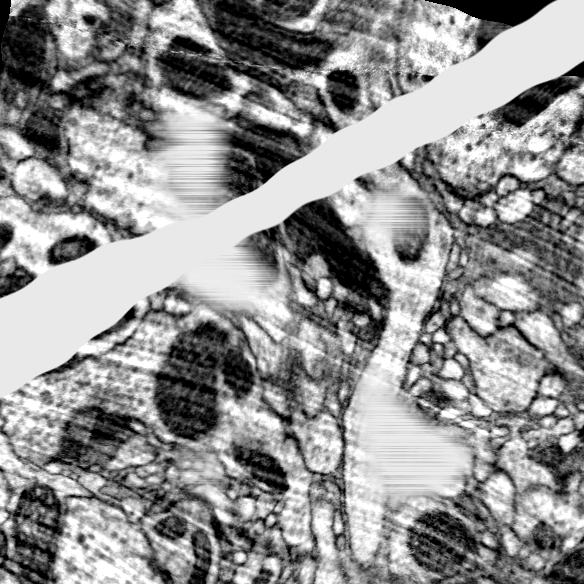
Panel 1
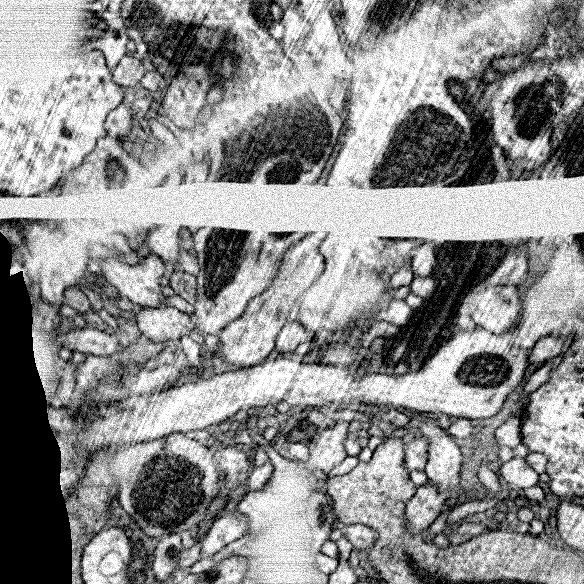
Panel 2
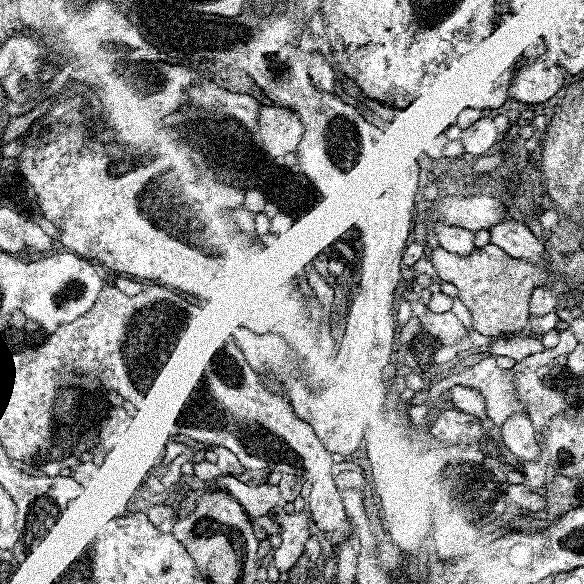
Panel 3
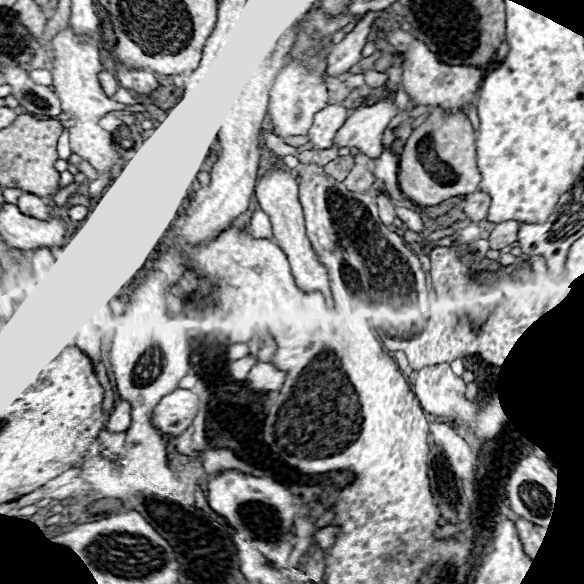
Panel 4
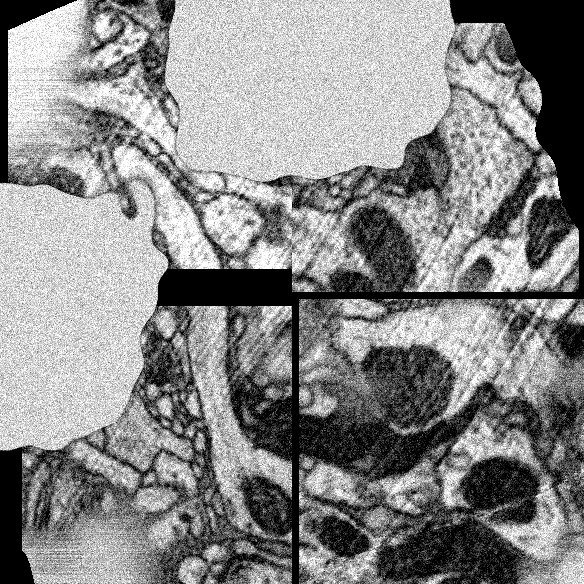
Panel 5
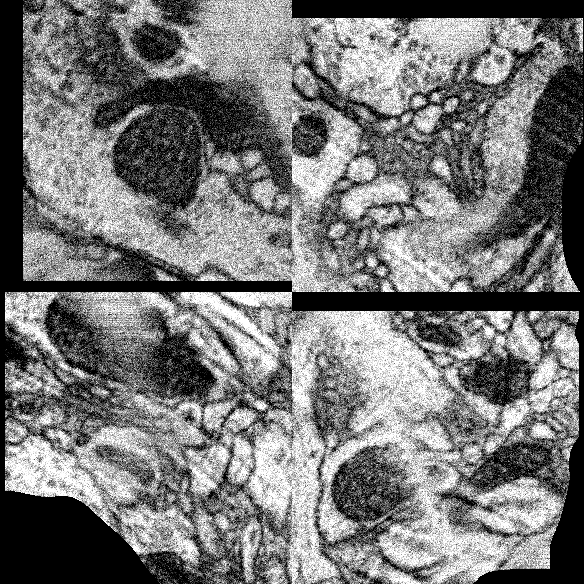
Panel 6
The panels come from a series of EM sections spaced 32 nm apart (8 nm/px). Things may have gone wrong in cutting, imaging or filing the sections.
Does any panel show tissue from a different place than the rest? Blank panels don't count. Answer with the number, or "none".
none

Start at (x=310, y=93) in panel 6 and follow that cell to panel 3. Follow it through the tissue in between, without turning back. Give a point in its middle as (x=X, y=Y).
(x=320, y=70)

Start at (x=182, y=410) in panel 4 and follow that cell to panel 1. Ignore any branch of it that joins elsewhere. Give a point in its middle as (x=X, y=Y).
(x=352, y=204)

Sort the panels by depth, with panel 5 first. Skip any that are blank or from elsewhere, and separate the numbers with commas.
5, 1, 3, 2, 4, 6

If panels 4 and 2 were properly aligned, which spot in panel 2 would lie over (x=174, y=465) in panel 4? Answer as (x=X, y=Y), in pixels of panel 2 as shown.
(x=542, y=264)

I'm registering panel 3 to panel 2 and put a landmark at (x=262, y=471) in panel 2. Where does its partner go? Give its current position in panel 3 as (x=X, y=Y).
(x=462, y=397)

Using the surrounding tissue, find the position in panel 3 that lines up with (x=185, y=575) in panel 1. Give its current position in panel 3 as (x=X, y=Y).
(x=226, y=572)

